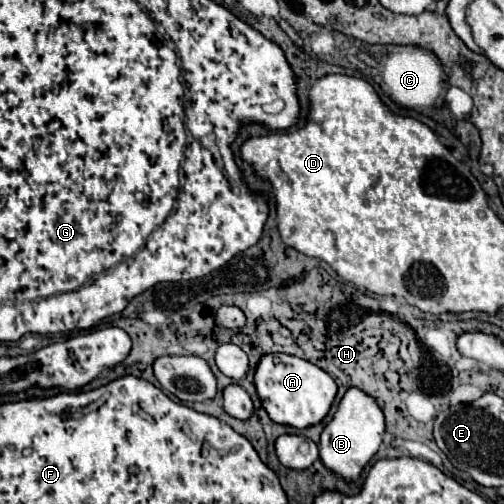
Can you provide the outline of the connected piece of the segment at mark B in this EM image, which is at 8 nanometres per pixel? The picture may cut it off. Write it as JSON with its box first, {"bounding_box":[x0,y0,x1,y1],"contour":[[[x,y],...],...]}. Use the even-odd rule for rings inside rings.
{"bounding_box":[319,387,385,479],"contour":[[[349,387],[333,415],[333,419],[325,425],[319,443],[319,457],[325,467],[343,479],[355,479],[363,471],[363,467],[377,453],[385,433],[385,415],[377,405],[375,397],[367,395],[359,387]]]}

